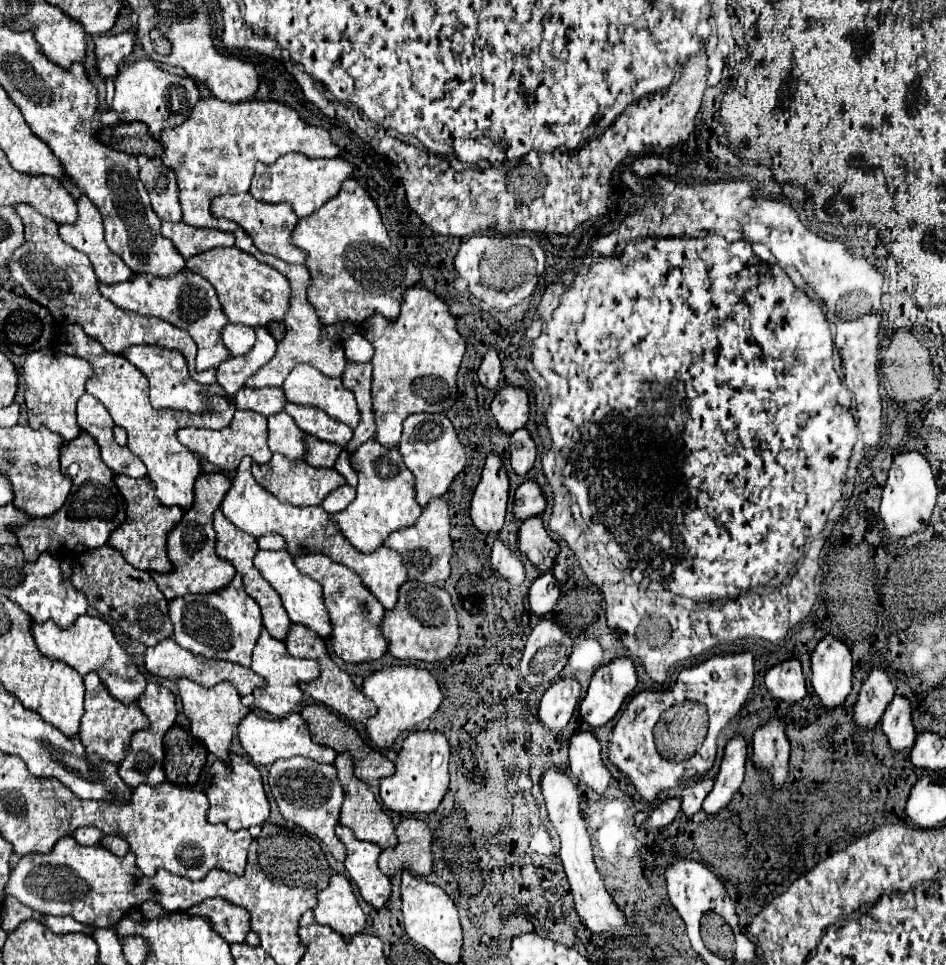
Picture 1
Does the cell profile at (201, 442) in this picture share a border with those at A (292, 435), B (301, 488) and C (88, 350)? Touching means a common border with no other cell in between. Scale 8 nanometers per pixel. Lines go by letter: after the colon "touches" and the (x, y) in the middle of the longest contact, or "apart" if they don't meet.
A: touches (267, 435)
B: touches (263, 463)
C: touches (201, 428)

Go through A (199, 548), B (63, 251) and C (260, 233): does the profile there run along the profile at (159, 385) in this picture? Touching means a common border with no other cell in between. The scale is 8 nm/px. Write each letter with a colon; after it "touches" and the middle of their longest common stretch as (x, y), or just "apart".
A: apart
B: touches (159, 346)
C: apart

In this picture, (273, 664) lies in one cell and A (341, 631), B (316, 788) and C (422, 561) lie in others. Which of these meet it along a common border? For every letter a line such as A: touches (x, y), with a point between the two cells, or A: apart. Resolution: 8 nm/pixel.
A: apart
B: apart
C: apart

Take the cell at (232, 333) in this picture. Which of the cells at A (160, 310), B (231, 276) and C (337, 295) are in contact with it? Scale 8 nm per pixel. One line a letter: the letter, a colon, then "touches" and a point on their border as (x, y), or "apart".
A: touches (222, 340)
B: touches (241, 323)
C: apart

